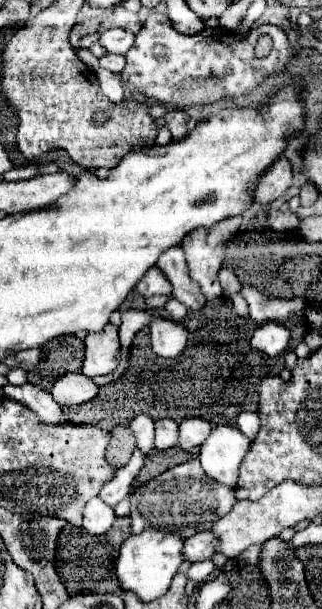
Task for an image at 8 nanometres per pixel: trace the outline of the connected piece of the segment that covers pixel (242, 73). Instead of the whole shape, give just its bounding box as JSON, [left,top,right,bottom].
[127,16,293,96]

